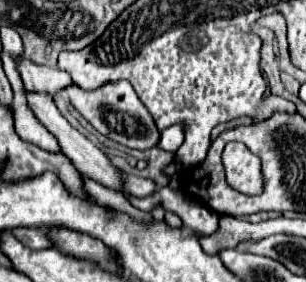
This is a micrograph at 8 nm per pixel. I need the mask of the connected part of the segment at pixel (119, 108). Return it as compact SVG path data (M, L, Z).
M116 80L116 82L104 82L102 86L94 88L94 90L84 90L78 84L70 84L68 88L64 88L72 106L104 136L108 136L110 140L124 144L128 148L138 148L138 150L146 150L152 148L154 144L158 144L160 140L160 132L154 124L154 120L150 118L150 114L146 112L146 108L142 106L142 102L138 100L138 96L134 94L134 88L128 80Z

